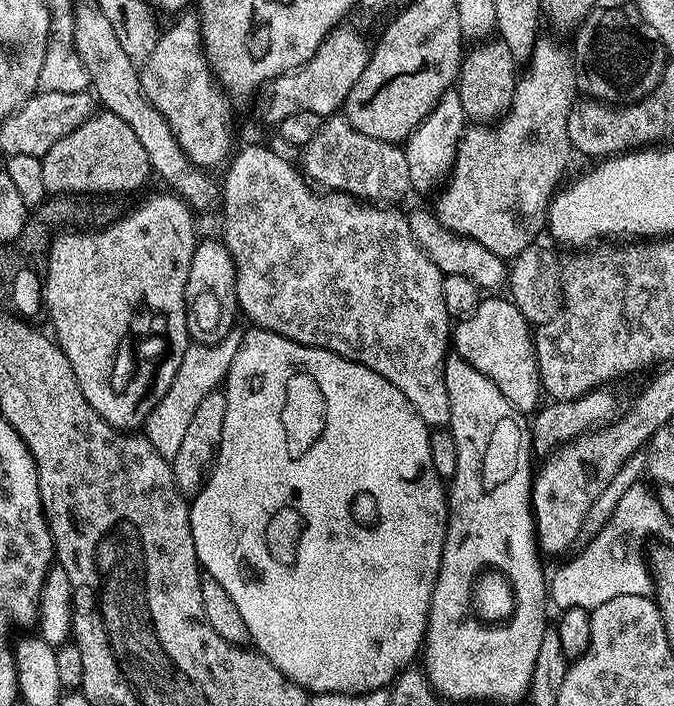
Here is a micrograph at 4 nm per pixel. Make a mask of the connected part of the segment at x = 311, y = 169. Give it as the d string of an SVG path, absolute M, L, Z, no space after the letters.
M342 114L327 117L321 121L318 132L302 150L300 166L303 175L311 183L319 187L324 186L323 189L327 191L337 191L372 204L397 203L396 200L404 197L406 192L410 192L412 188L409 182L410 172L403 147L362 134L361 131L352 128Z

